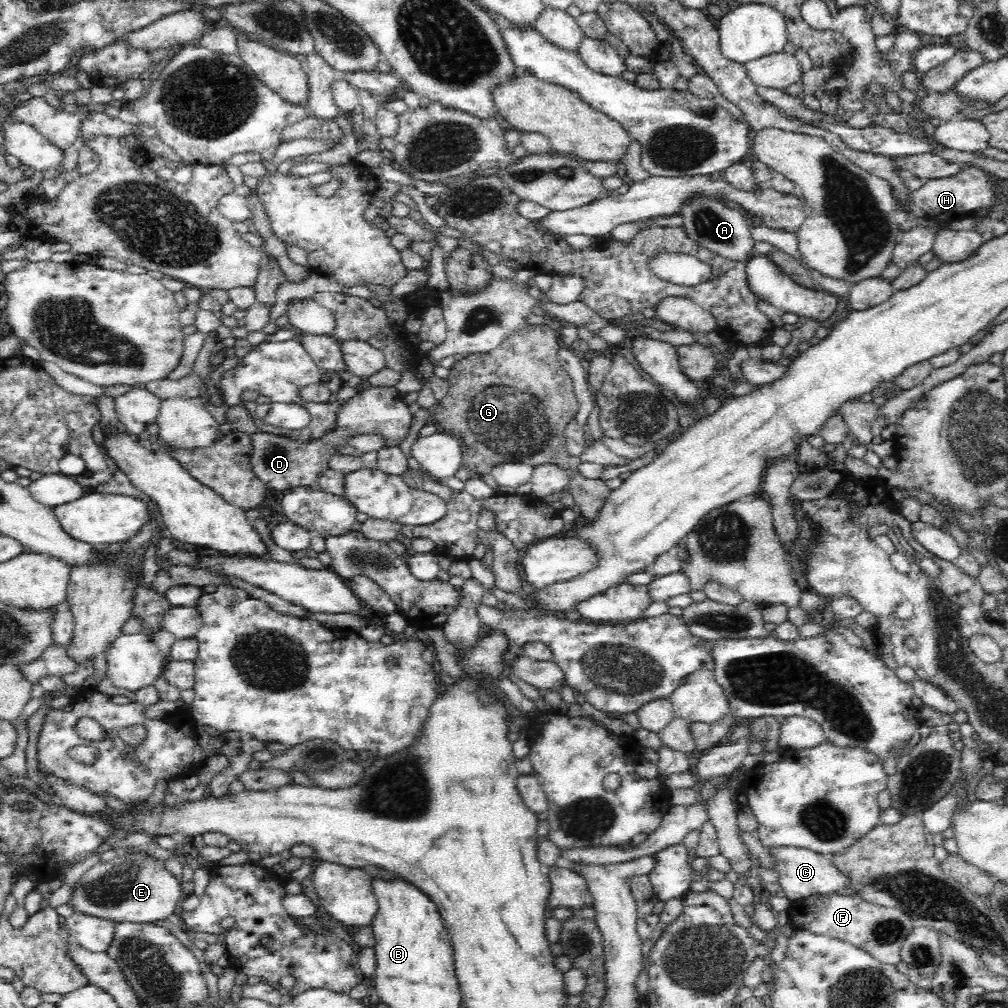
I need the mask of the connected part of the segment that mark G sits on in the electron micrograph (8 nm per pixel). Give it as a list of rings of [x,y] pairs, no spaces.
[[[526,324],[521,326],[519,329],[511,332],[508,338],[504,338],[502,342],[500,342],[500,346],[494,348],[494,350],[490,350],[490,352],[484,353],[472,353],[466,358],[462,360],[458,360],[455,364],[450,368],[449,376],[446,379],[449,384],[449,389],[444,398],[441,398],[435,405],[431,408],[431,419],[443,428],[442,432],[446,434],[450,434],[459,438],[464,445],[463,450],[463,466],[465,466],[472,475],[482,476],[487,475],[494,468],[494,466],[498,466],[498,464],[504,464],[508,462],[517,462],[522,464],[529,464],[532,467],[540,466],[540,464],[552,464],[556,465],[558,468],[565,470],[567,475],[570,478],[570,485],[568,487],[570,494],[572,494],[575,504],[578,504],[580,507],[580,514],[584,516],[584,518],[591,521],[596,515],[597,510],[600,510],[601,504],[605,501],[605,498],[610,495],[611,490],[608,489],[605,482],[600,479],[586,479],[583,476],[578,474],[577,468],[581,463],[579,458],[572,458],[568,456],[568,453],[563,449],[563,442],[561,442],[561,432],[565,427],[565,422],[568,422],[568,419],[574,419],[576,416],[576,412],[578,412],[579,404],[576,396],[574,395],[573,386],[572,386],[572,378],[560,367],[560,363],[558,361],[558,351],[560,350],[560,337],[558,334],[548,325],[538,324],[531,325]]]

